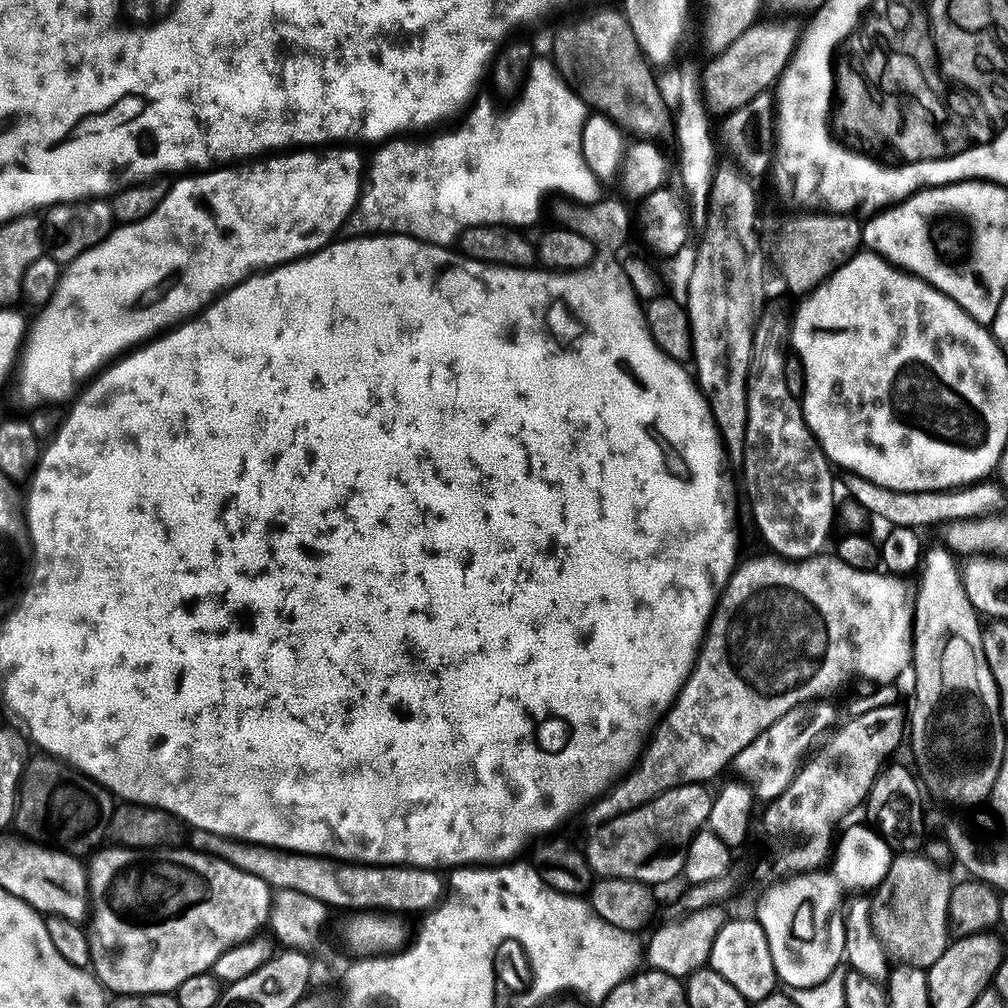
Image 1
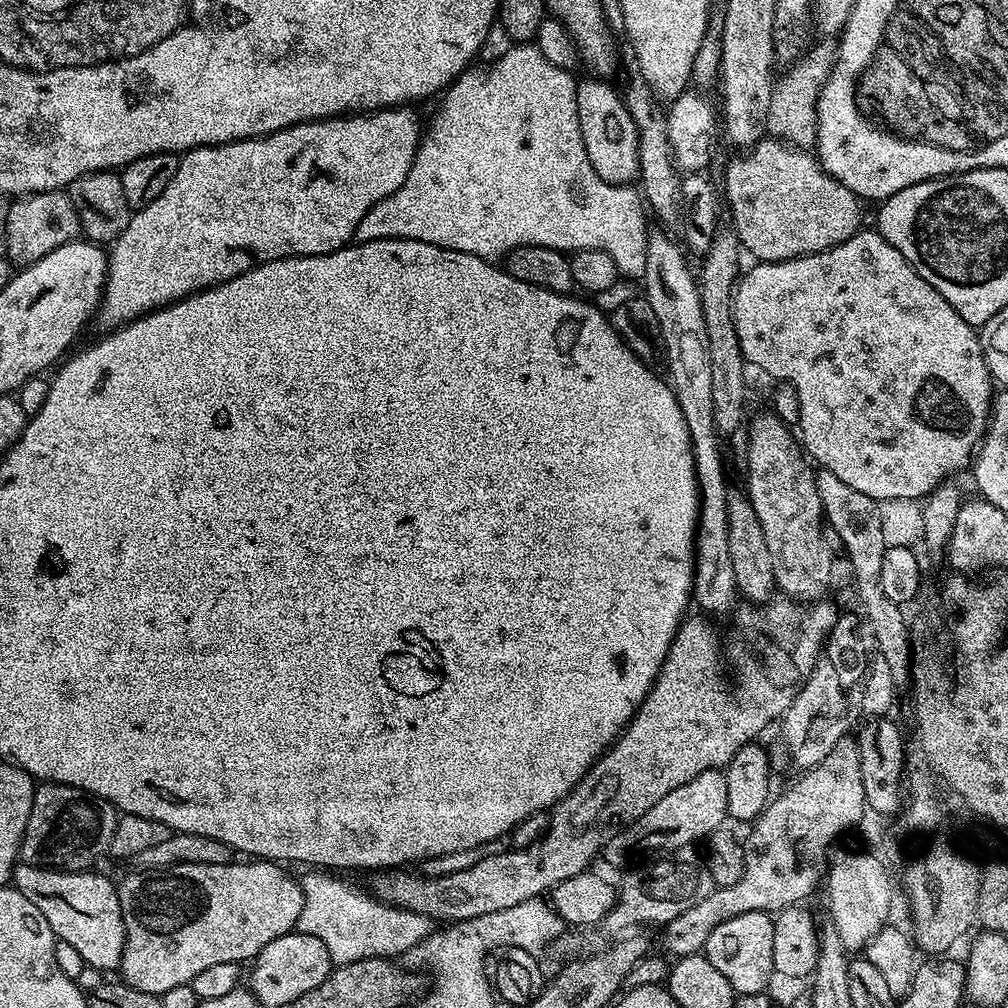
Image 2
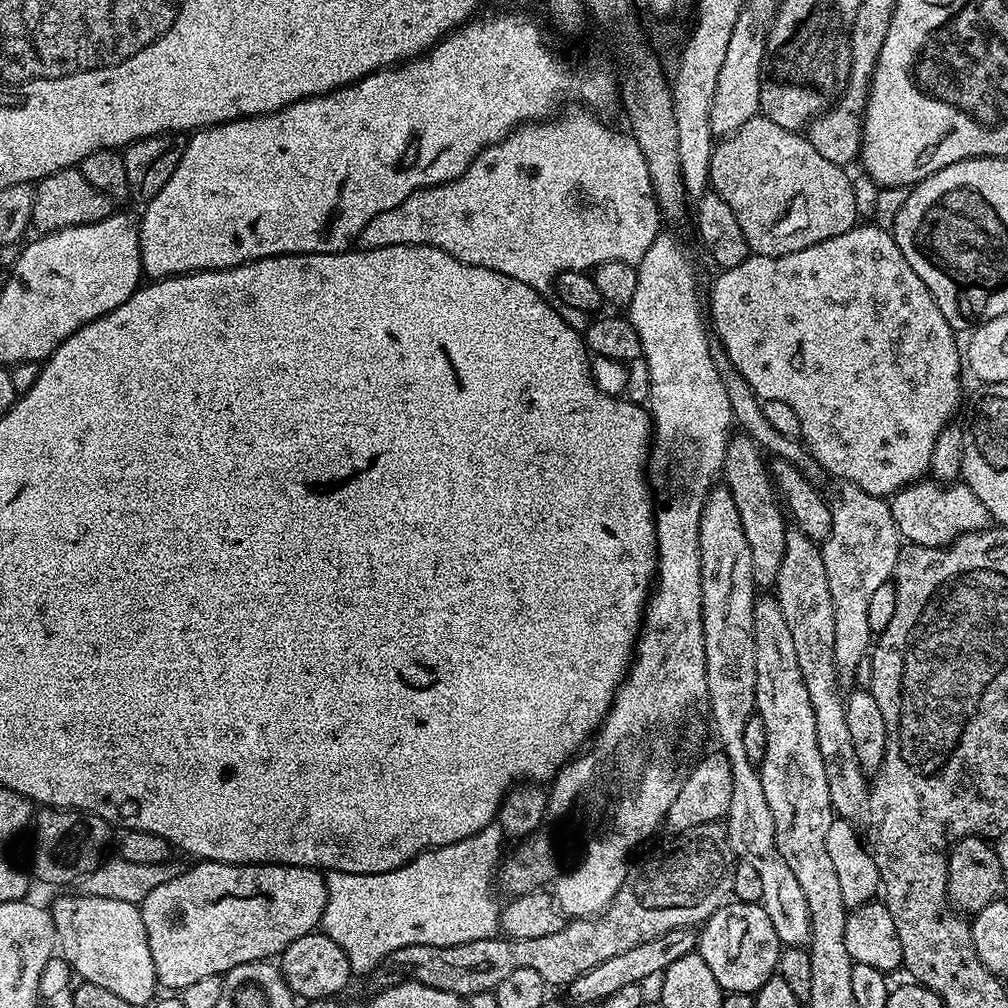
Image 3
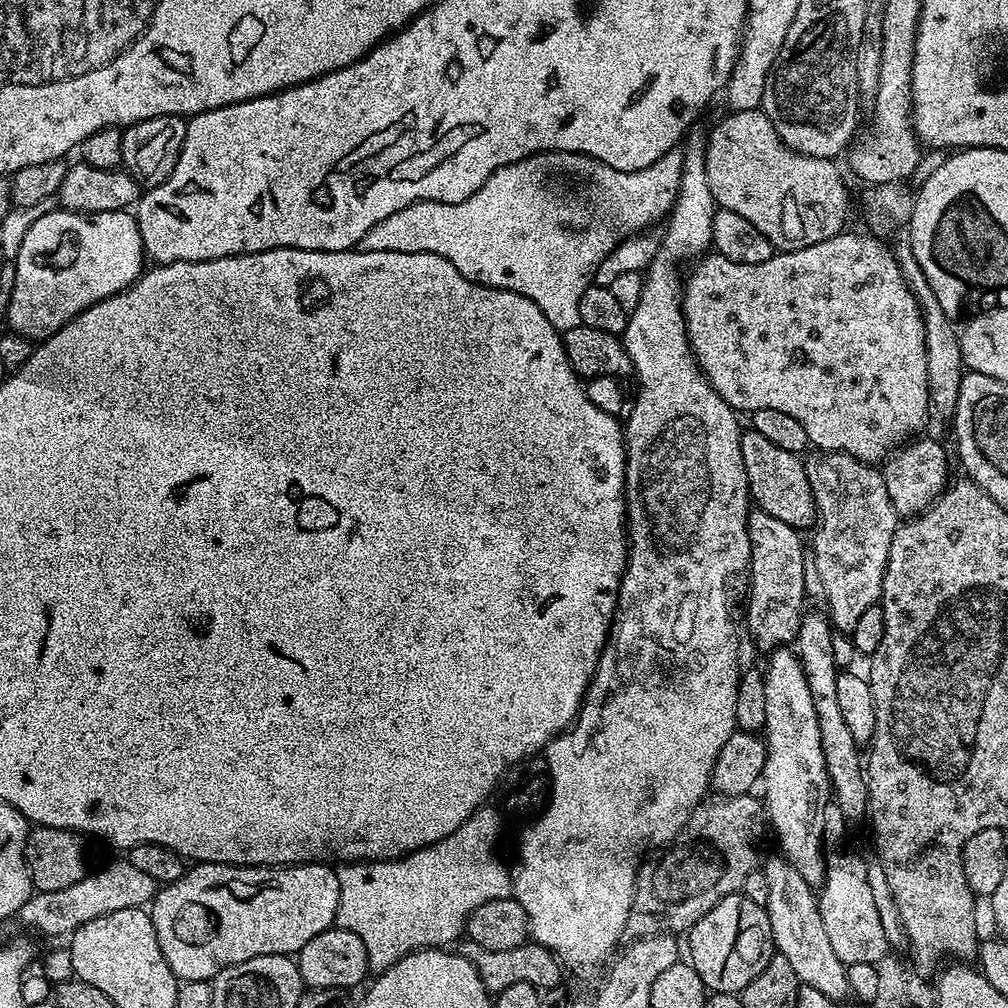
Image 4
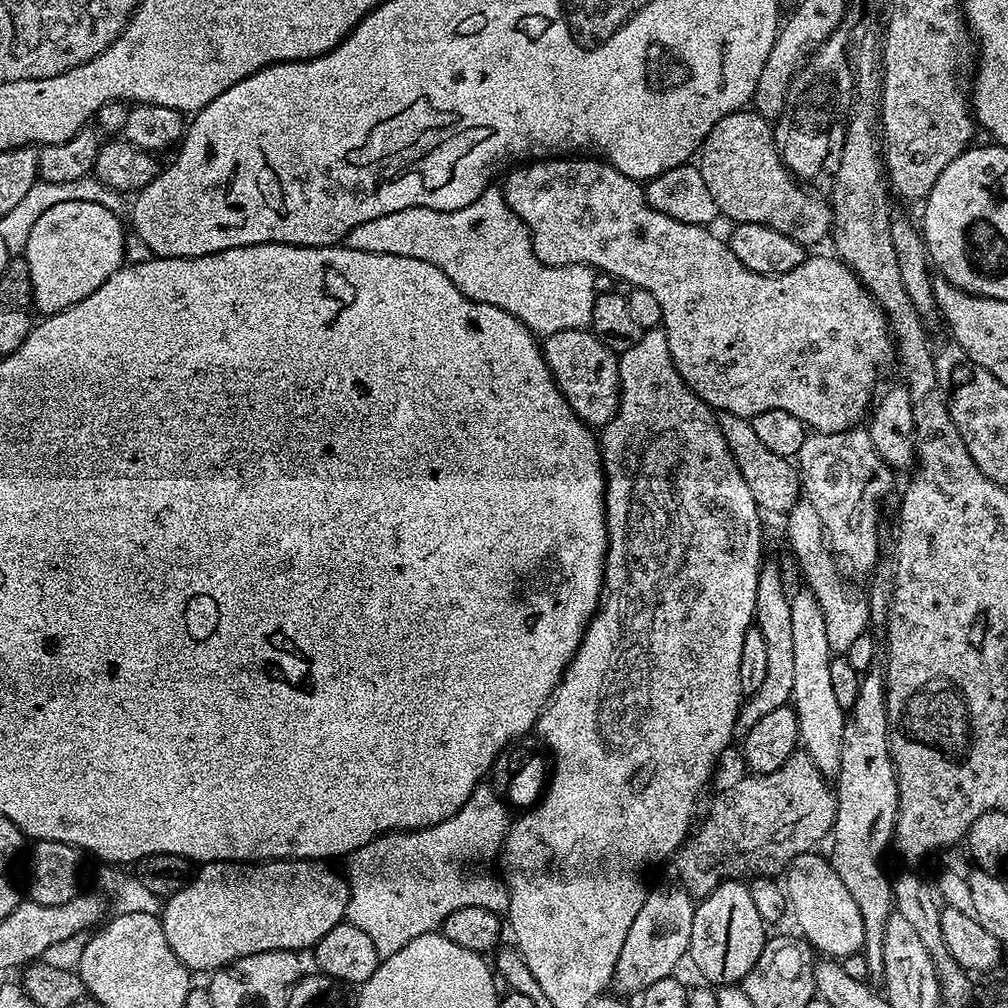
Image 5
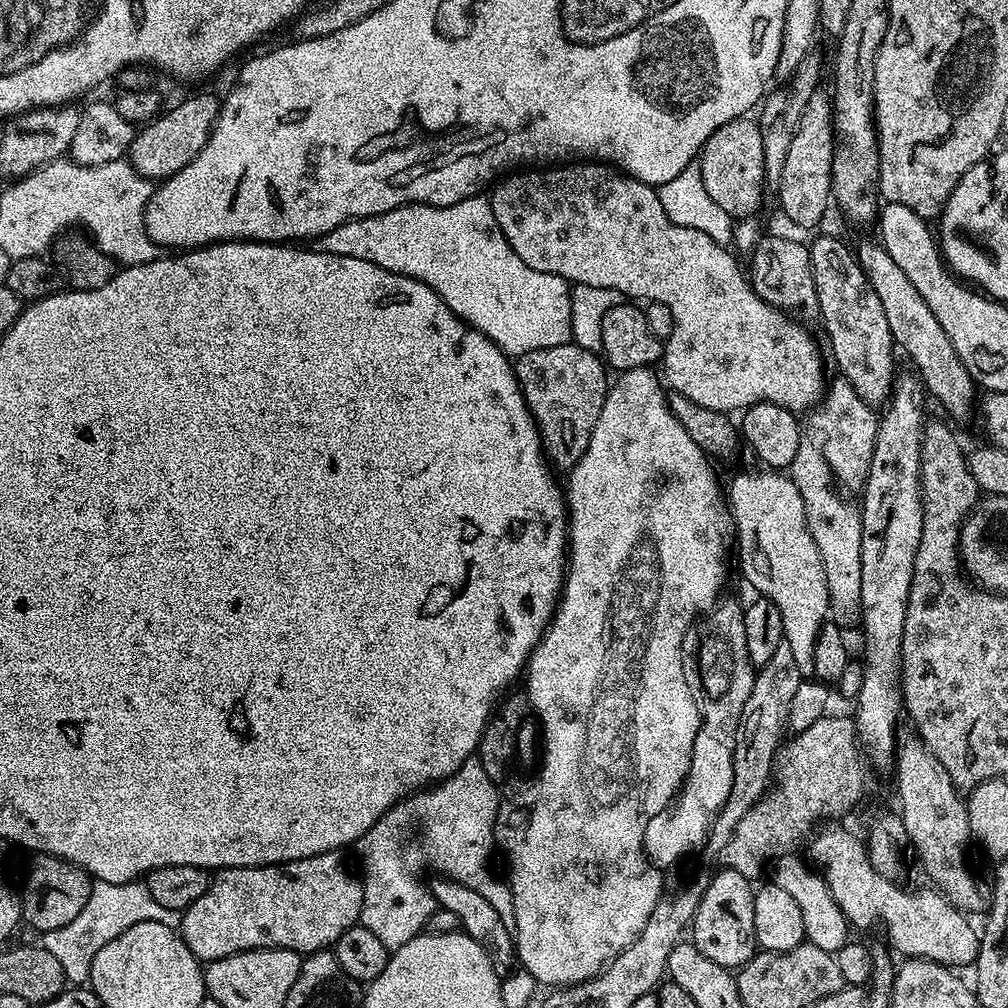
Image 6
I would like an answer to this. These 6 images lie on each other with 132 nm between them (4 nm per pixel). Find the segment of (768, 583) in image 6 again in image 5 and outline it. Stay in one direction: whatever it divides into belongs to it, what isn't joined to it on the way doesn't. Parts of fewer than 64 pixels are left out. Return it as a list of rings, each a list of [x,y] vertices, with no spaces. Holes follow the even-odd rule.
[[[801,590],[797,596],[791,597],[792,609],[790,620],[794,634],[794,690],[791,707],[796,710],[800,744],[803,751],[818,766],[818,770],[826,778],[834,778],[840,773],[842,762],[842,734],[846,709],[838,706],[838,697],[830,683],[830,662],[834,653],[830,642],[826,642],[826,618],[822,618],[822,610],[812,593]]]

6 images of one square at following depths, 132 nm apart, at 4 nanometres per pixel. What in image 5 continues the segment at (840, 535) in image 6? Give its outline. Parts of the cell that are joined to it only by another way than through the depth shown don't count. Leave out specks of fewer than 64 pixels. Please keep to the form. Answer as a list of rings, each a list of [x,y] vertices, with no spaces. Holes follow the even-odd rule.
[[[801,498],[788,511],[785,520],[788,521],[784,524],[784,532],[788,535],[788,544],[800,563],[805,582],[808,583],[805,584],[807,591],[818,602],[822,618],[826,618],[826,642],[830,642],[833,653],[847,654],[852,643],[858,639],[858,634],[869,631],[868,601],[861,593],[859,596],[854,589],[844,585],[837,557],[832,555],[824,538],[822,522],[818,522],[818,513],[814,511],[814,506],[810,506],[808,499]]]

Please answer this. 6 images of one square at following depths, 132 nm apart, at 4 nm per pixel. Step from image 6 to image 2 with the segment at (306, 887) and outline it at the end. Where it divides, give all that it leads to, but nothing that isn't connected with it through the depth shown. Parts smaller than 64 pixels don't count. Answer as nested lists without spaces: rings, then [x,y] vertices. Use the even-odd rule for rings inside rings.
[[[256,858],[248,863],[252,864],[231,864],[231,862],[223,864],[175,864],[173,868],[165,868],[159,872],[132,870],[132,873],[124,881],[119,881],[120,908],[124,912],[124,953],[120,959],[118,972],[119,975],[124,975],[121,976],[123,983],[130,985],[131,988],[142,990],[146,994],[161,997],[166,990],[174,990],[174,986],[191,984],[194,974],[202,974],[202,970],[210,970],[210,966],[251,961],[267,944],[274,942],[274,938],[293,931],[304,905],[304,891],[300,888],[299,879],[295,875],[293,877],[287,876],[280,869],[283,867],[276,862]]]

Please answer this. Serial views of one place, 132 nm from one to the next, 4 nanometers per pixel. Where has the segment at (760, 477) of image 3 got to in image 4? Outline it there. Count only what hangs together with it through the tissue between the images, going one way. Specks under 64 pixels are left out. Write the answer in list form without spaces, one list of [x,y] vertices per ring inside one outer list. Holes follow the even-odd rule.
[[[752,510],[748,513],[748,533],[750,534],[750,573],[752,572],[752,593],[748,596],[748,624],[752,627],[752,632],[756,635],[758,643],[764,647],[764,650],[771,650],[781,646],[788,646],[795,641],[796,632],[800,629],[800,618],[804,609],[804,556],[806,560],[806,544],[800,541],[801,533],[795,528],[786,526],[786,522],[778,522],[778,518],[770,518],[770,514],[759,510]]]

